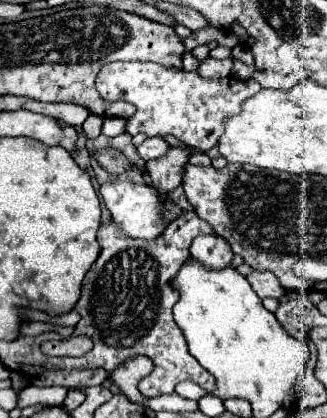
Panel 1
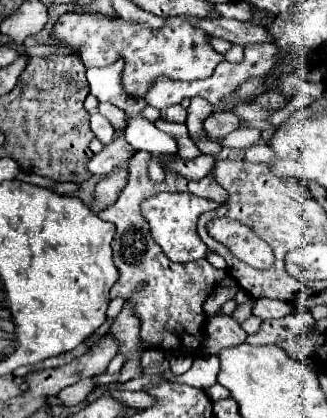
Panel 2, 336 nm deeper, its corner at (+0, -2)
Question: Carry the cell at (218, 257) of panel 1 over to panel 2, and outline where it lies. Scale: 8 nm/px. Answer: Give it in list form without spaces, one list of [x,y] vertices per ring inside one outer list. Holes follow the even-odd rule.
[[[217,313],[205,325],[205,339],[201,341],[201,349],[209,355],[217,355],[217,351],[225,347],[235,347],[237,343],[245,341],[245,337],[247,333],[233,317]]]

